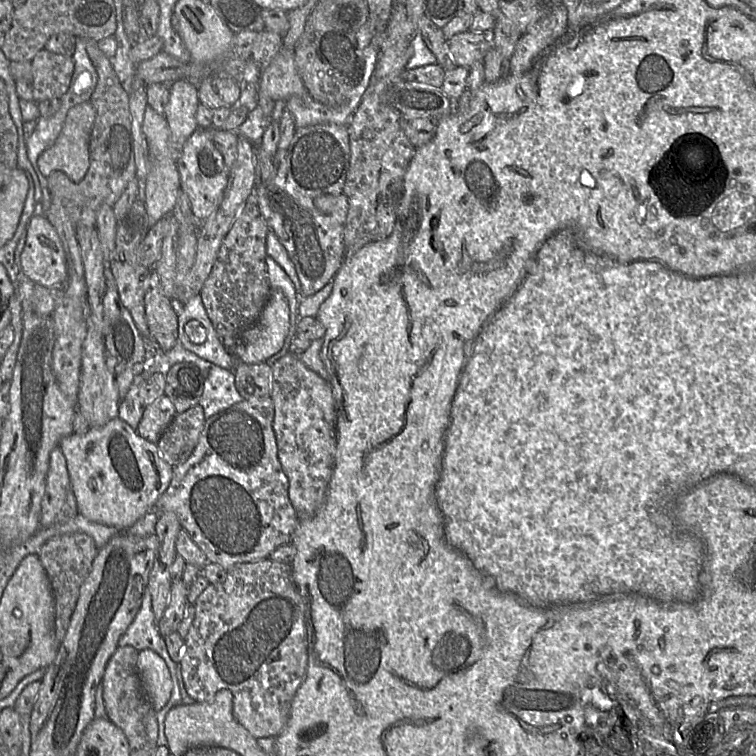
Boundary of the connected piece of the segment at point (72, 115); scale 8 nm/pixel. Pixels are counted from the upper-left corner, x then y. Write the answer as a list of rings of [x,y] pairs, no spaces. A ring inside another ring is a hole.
[[[89,101],[69,109],[55,143],[38,158],[39,171],[45,177],[48,177],[54,171],[62,171],[74,183],[79,183],[84,178],[89,168],[89,140],[95,115],[95,108]]]

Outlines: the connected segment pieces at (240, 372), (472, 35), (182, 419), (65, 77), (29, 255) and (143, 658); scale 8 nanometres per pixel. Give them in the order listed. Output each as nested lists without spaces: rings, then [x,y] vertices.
[[[236,359],[234,374],[236,389],[243,400],[270,397],[273,374],[268,364],[244,364]]]
[[[471,30],[454,35],[447,40],[454,62],[469,69],[476,62],[483,61],[486,53],[494,47],[493,31],[477,33]]]
[[[199,405],[176,415],[156,444],[163,460],[171,467],[186,462],[199,442],[205,422],[204,410]]]
[[[42,49],[30,61],[32,66],[33,101],[61,97],[67,92],[74,73],[72,56]]]
[[[32,216],[27,223],[20,270],[35,285],[63,288],[67,282],[65,252],[56,229],[45,216]]]
[[[150,649],[139,651],[137,669],[142,686],[154,710],[159,712],[169,701],[173,689],[170,670],[163,658]]]

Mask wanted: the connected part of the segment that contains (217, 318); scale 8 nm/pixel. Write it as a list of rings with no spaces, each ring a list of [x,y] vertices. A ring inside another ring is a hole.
[[[255,194],[250,195],[232,224],[229,232],[224,237],[219,248],[212,270],[200,292],[203,305],[211,320],[213,327],[223,343],[232,347],[235,338],[243,331],[254,326],[265,308],[272,291],[266,264],[266,237],[269,227],[266,224],[255,201]]]

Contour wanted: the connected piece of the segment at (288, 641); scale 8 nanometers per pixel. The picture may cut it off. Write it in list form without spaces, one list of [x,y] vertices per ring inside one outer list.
[[[267,558],[258,562],[237,564],[226,570],[226,572],[226,577],[223,581],[209,584],[194,603],[194,619],[184,639],[183,654],[179,662],[179,673],[188,696],[195,702],[210,702],[219,690],[230,690],[233,695],[234,718],[256,739],[276,737],[287,723],[292,700],[307,673],[308,642],[305,620],[306,602],[293,581],[290,564],[283,564]]]

